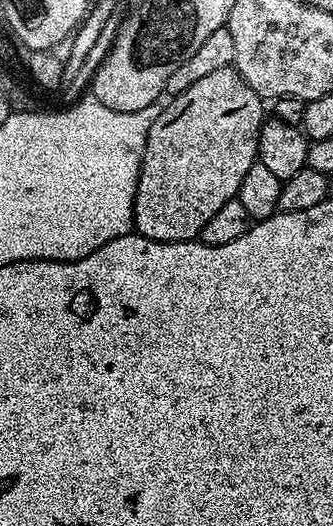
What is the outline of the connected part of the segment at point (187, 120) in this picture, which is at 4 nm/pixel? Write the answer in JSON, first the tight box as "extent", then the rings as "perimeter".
{"extent":[133,66,265,242],"perimeter":[[[231,66],[209,72],[209,76],[197,80],[197,84],[185,88],[185,92],[174,95],[170,101],[163,106],[161,116],[153,120],[153,128],[149,128],[135,193],[133,226],[149,240],[190,242],[198,239],[201,228],[205,228],[205,220],[214,216],[221,204],[238,195],[245,172],[257,161],[265,102]]]}

